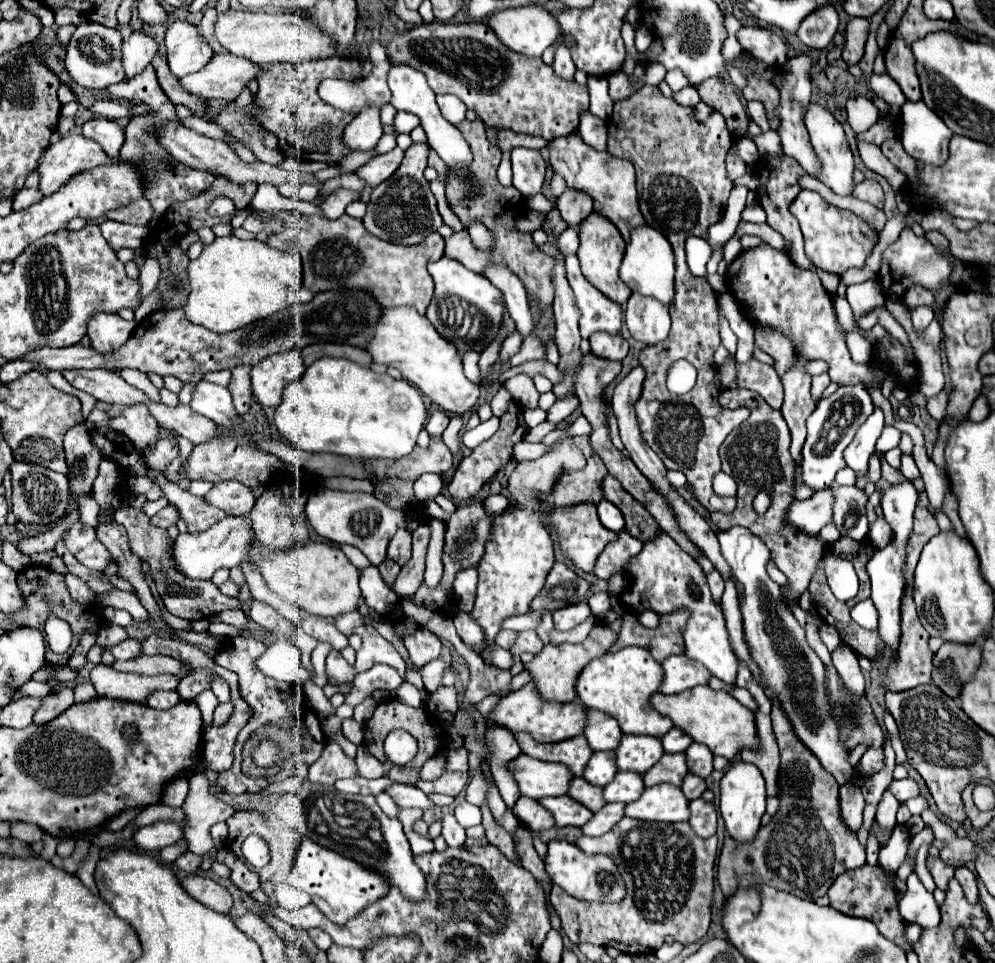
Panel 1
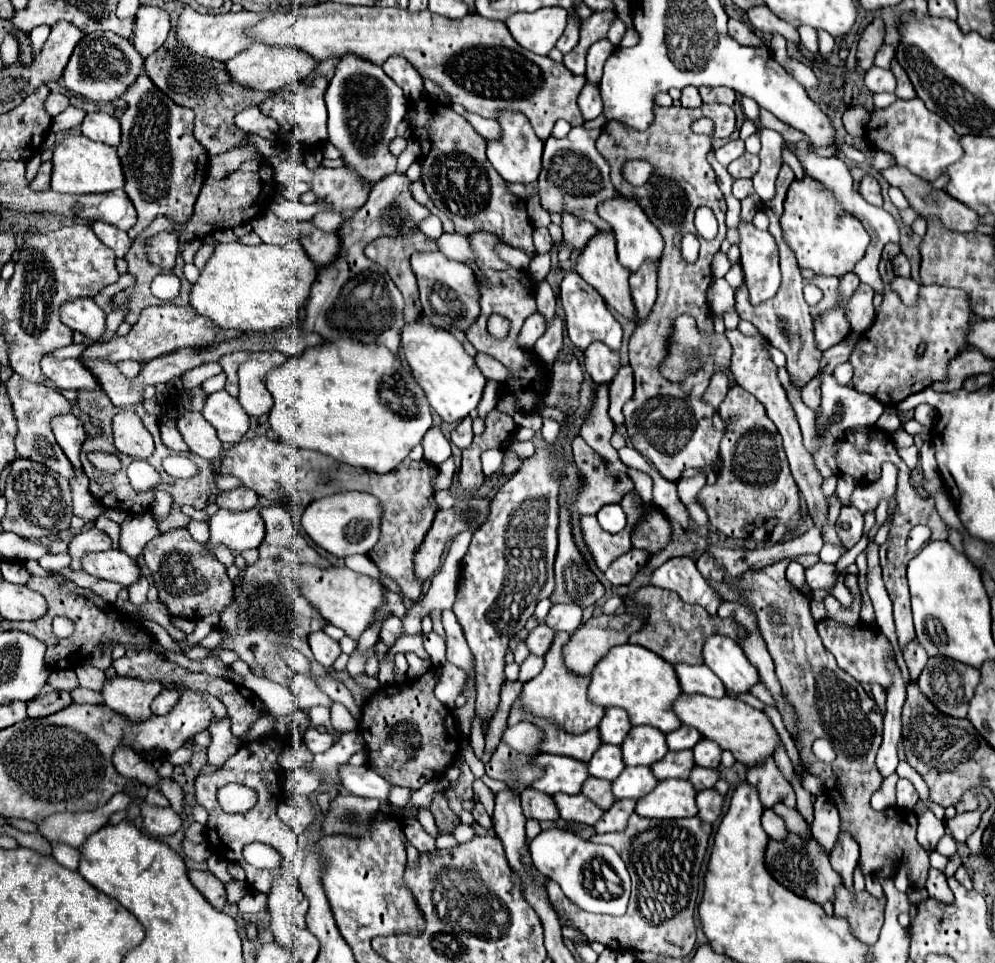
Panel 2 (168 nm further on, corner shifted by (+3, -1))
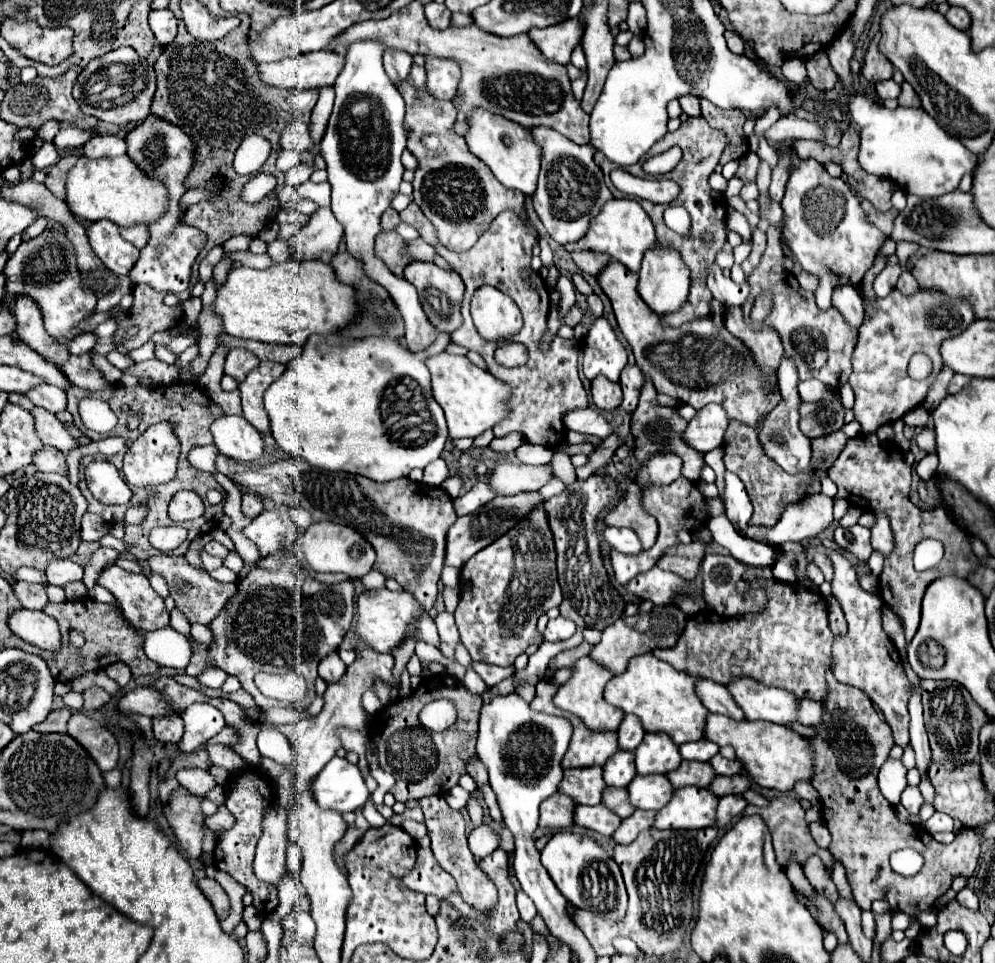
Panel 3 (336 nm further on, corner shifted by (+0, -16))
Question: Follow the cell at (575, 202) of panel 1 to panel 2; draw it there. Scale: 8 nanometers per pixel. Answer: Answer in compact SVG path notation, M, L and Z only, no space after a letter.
M563 213L561 229L563 229L563 241L569 243L575 251L581 251L589 243L589 239L599 233L595 225L587 221L575 221L575 217L571 217L569 213Z

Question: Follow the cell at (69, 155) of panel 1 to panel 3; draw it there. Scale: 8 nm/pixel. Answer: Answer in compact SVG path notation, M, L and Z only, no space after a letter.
M124 154L118 158L98 158L80 156L78 162L68 172L66 180L66 204L76 218L94 222L108 218L118 226L150 224L166 208L166 188L158 180L150 180L140 172L136 164Z

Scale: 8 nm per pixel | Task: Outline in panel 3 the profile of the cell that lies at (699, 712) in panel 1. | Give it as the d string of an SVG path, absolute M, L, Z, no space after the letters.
M708 714L704 726L704 738L718 744L720 748L732 746L738 760L744 764L746 776L764 788L788 792L796 780L810 780L812 776L812 752L808 740L786 726L766 724L766 722L736 722L722 714Z

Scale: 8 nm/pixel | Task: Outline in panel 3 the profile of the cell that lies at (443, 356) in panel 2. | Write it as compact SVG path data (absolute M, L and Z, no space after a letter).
M448 352L432 354L426 360L426 366L432 374L432 392L434 400L442 406L448 422L450 438L476 438L484 430L492 428L506 416L504 400L510 394L510 388L496 380L490 372L474 366L466 356L454 356Z

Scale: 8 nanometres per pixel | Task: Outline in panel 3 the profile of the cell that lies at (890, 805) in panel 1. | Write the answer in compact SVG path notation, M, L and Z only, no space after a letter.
M888 758L878 772L878 788L890 804L900 802L900 794L906 788L906 766L898 758Z

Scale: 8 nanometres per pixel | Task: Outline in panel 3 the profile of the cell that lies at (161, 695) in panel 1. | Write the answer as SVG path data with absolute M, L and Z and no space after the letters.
M178 714L164 716L164 718L152 718L152 724L154 724L154 736L160 742L178 742L184 732L184 724Z

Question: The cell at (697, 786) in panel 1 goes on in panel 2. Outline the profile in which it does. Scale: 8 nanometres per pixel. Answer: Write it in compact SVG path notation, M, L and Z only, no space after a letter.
M693 767L691 771L691 783L695 785L697 791L703 791L703 789L711 789L717 779L719 779L719 771L717 769L707 769L707 767Z

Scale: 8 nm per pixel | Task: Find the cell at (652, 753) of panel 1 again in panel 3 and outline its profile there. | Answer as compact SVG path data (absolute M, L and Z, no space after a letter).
M662 732L646 734L642 744L634 750L634 754L636 754L636 772L642 776L668 774L682 762L678 746L674 746L674 742Z

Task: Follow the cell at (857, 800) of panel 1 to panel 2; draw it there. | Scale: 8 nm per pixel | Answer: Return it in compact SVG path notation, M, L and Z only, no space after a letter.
M839 833L839 841L837 847L831 855L831 867L841 875L843 885L847 887L849 893L853 893L853 871L857 867L859 861L859 847L855 845L855 841L851 841L851 837L847 837L847 833Z

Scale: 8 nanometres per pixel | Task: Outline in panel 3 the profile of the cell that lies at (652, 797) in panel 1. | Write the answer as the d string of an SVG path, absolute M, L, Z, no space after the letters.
M686 786L674 790L670 802L658 810L654 828L658 830L700 830L714 826L714 810L718 798L706 788Z

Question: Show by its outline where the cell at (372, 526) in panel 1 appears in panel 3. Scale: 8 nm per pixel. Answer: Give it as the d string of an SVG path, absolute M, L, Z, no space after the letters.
M334 522L312 524L302 536L302 552L314 572L344 572L352 578L362 578L364 574L368 574L376 560L372 544L362 534L354 532L354 528L346 524Z

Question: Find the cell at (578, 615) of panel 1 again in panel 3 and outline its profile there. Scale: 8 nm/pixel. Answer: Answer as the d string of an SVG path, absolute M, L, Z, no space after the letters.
M558 616L556 620L548 622L546 632L544 632L544 640L548 640L548 642L562 642L562 640L568 640L574 632L576 632L576 624L572 620L568 620L568 618Z

